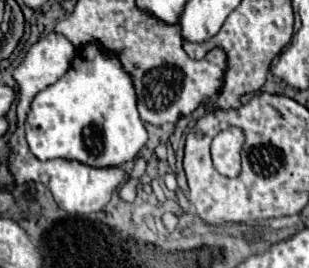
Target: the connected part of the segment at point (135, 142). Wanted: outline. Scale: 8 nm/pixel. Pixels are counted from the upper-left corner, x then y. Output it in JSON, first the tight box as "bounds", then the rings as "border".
{"bounds":[26,41,148,167],"border":[[[96,41],[84,43],[66,75],[36,95],[26,121],[26,139],[42,161],[62,157],[90,167],[114,167],[134,159],[148,133],[136,109],[132,77],[122,69],[118,53],[104,51]]]}

